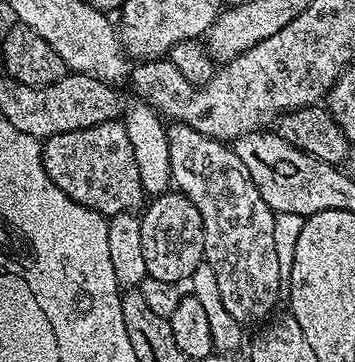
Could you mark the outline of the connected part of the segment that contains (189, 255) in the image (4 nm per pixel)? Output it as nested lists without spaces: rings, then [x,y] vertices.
[[[168,190],[161,196],[152,197],[140,217],[143,262],[147,262],[147,275],[167,283],[188,281],[196,267],[205,259],[203,218],[197,207],[185,197],[184,192]]]

